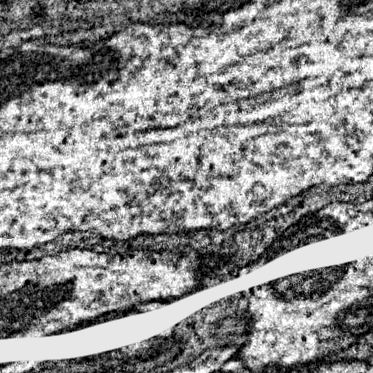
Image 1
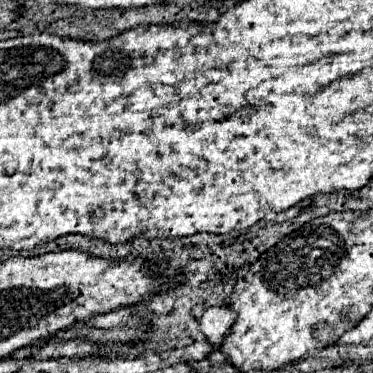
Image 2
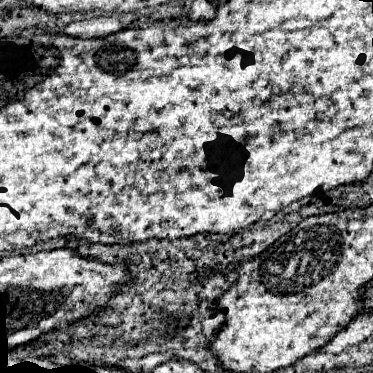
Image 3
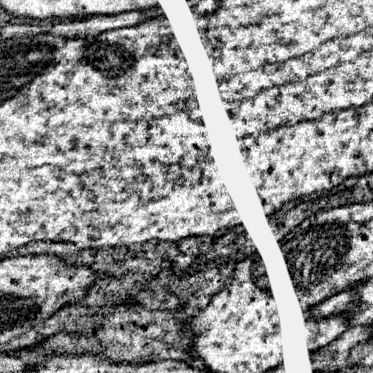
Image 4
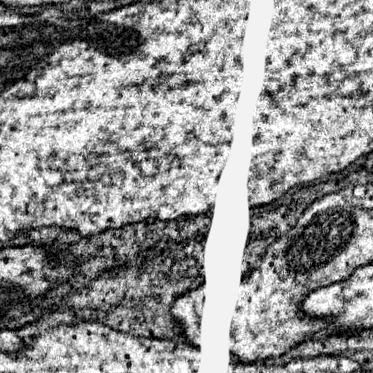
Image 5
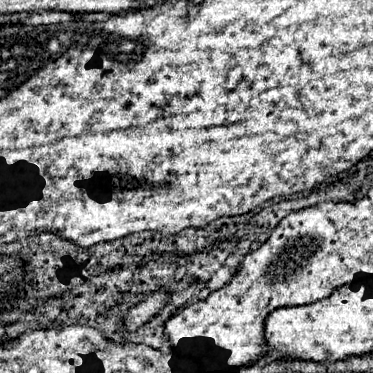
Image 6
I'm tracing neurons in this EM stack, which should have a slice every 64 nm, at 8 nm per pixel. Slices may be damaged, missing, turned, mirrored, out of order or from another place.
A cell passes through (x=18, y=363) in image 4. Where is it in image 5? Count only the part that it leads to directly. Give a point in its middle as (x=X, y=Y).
(x=6, y=340)

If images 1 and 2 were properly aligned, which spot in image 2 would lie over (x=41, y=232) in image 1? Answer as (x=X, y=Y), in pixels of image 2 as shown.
(x=42, y=233)

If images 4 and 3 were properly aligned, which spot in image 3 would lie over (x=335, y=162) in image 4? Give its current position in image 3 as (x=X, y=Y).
(x=325, y=165)

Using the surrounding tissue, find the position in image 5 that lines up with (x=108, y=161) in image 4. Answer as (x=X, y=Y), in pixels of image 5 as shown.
(x=103, y=144)

